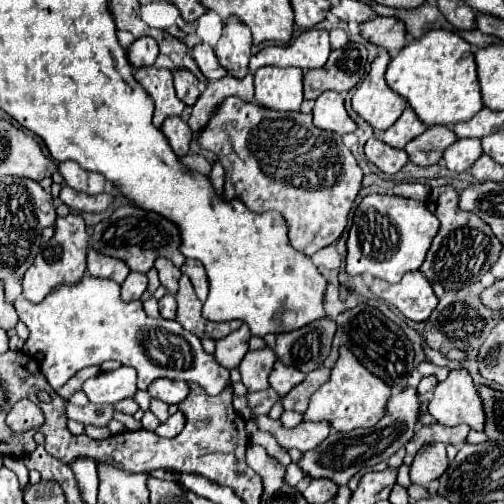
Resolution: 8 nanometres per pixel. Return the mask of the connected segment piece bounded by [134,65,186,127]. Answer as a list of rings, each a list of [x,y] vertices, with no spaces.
[[[154,65],[142,67],[134,73],[136,81],[148,91],[152,97],[156,109],[154,109],[154,125],[160,127],[166,117],[180,115],[186,105],[178,101],[174,85],[172,85],[172,73],[168,69],[158,69]]]

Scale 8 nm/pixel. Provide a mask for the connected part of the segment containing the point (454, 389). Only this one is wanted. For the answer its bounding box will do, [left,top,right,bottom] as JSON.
[428,369,486,431]

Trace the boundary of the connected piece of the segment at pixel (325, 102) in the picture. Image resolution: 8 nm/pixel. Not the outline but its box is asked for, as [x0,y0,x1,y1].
[312,91,356,135]

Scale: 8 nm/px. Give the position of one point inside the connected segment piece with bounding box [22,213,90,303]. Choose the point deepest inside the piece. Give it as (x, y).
(62, 259)

